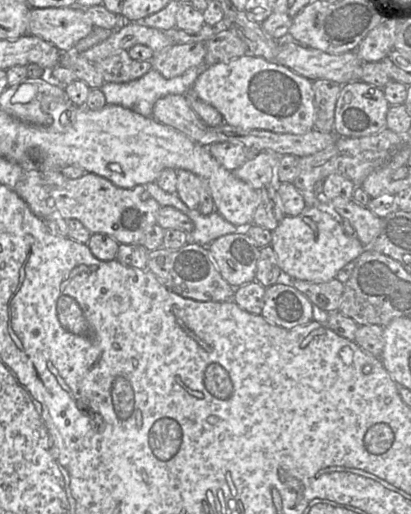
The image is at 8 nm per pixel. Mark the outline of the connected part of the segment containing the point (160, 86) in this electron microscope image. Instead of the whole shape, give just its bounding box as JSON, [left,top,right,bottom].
[100,63,207,117]

